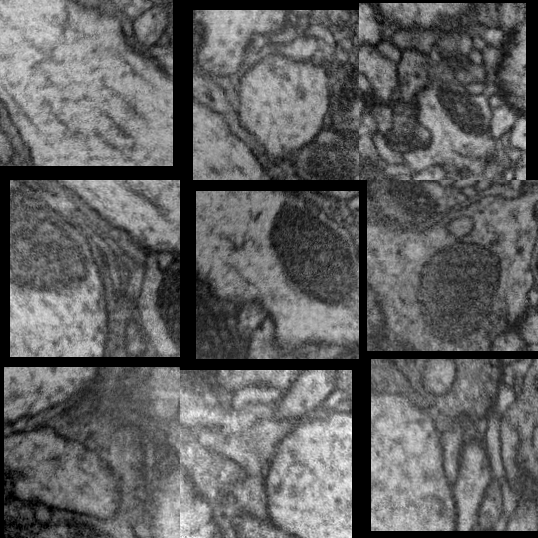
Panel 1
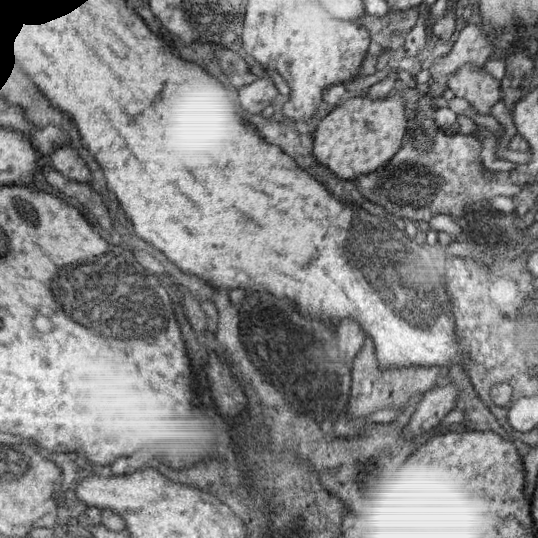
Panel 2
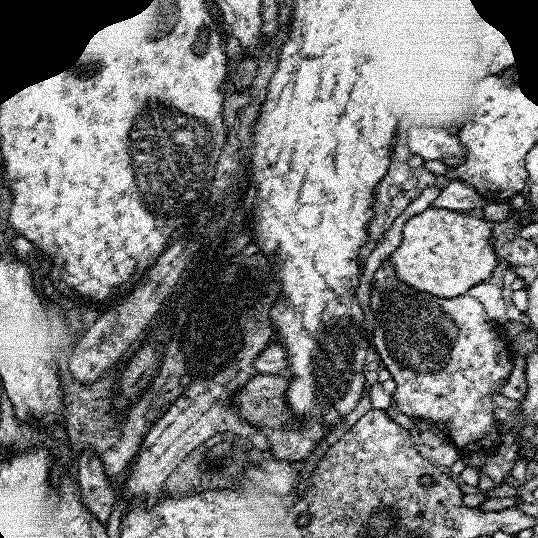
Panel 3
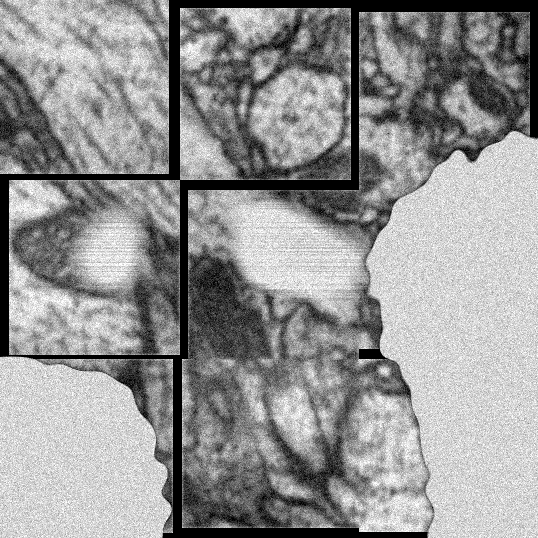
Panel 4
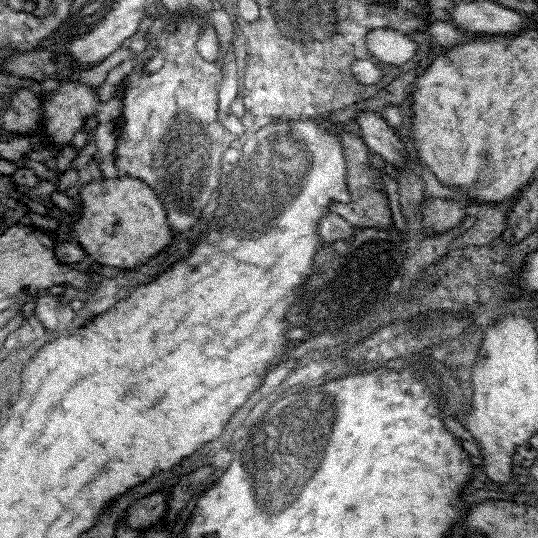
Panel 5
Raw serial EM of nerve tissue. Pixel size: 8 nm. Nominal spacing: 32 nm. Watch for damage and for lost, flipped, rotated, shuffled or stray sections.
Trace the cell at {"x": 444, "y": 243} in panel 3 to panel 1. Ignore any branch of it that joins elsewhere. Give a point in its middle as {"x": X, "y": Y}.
{"x": 284, "y": 103}

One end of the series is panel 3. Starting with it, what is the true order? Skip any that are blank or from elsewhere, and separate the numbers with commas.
3, 4, 5, 2, 1

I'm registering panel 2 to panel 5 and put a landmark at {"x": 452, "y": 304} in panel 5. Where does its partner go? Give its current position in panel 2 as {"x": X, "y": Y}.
{"x": 275, "y": 488}

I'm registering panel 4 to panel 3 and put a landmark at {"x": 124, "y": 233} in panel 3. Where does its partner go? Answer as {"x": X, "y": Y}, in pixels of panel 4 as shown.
{"x": 110, "y": 326}

